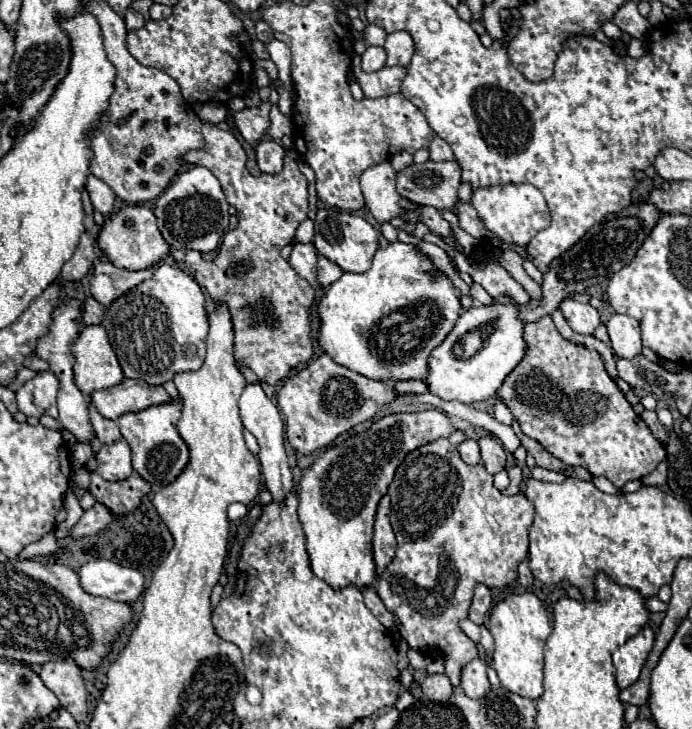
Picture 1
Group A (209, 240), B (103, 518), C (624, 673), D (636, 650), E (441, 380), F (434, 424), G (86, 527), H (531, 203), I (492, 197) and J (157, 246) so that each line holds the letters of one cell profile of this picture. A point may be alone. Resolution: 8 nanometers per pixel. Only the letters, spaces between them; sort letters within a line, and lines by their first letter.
A
B G
C D
E
F
H I
J

